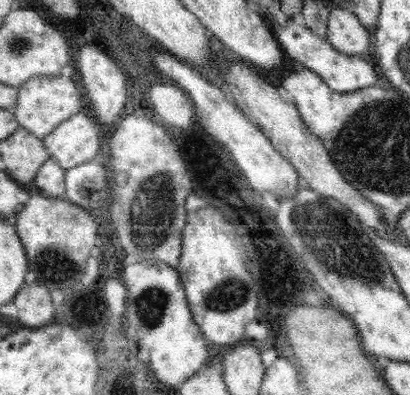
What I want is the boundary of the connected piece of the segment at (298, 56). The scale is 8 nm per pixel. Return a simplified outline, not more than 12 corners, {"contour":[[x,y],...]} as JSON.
{"contour":[[269,24],[281,50],[335,92],[376,85],[376,68],[305,25]]}

